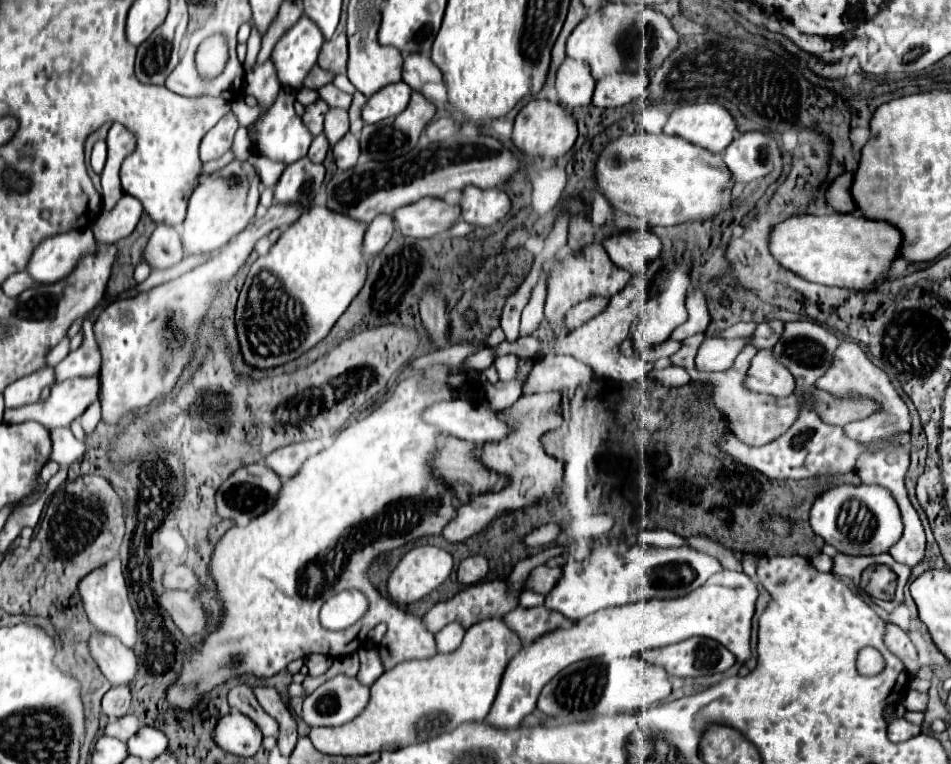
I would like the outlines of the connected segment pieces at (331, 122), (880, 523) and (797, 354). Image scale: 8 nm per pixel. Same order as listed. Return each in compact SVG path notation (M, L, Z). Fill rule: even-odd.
M329 108L325 114L325 136L331 146L339 142L349 132L349 116L343 108Z
M835 486L823 492L811 508L811 528L843 554L883 554L901 538L903 522L891 492L881 486Z
M797 320L797 322L787 322L785 324L785 332L783 332L781 340L775 344L773 354L775 354L775 358L783 366L787 366L787 370L797 380L797 386L799 388L809 388L831 366L833 354L835 354L835 350L837 350L839 344L841 344L841 340L835 334L831 334L825 326L821 326L819 322L813 322L813 320Z

